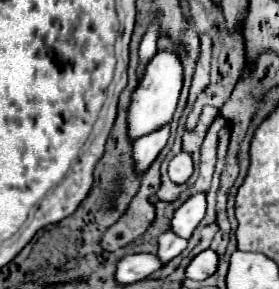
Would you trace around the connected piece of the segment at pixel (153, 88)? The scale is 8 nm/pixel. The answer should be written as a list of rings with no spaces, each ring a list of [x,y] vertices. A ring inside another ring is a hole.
[[[162,48],[156,52],[152,62],[148,64],[146,78],[142,78],[140,86],[132,94],[132,102],[128,108],[128,136],[132,140],[150,134],[152,130],[168,124],[174,116],[180,92],[184,84],[184,70],[182,70],[182,60],[176,50],[172,48]]]

